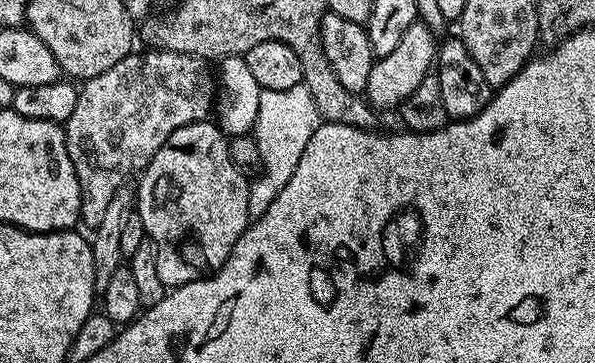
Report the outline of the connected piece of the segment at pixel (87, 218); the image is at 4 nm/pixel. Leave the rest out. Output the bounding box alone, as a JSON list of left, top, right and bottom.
[64,48,216,228]

